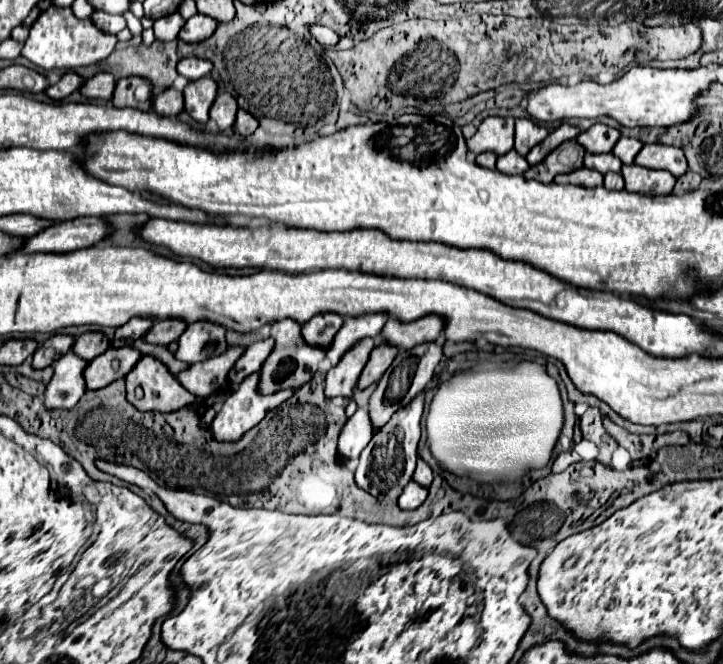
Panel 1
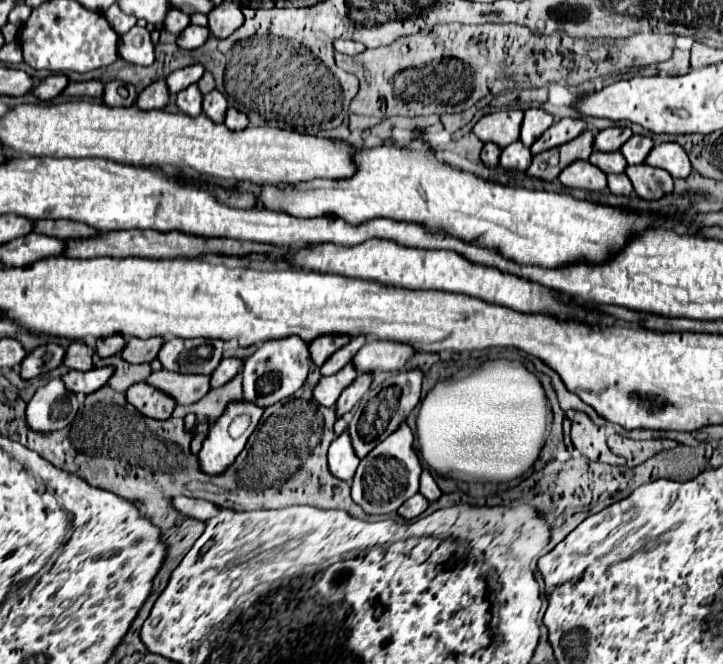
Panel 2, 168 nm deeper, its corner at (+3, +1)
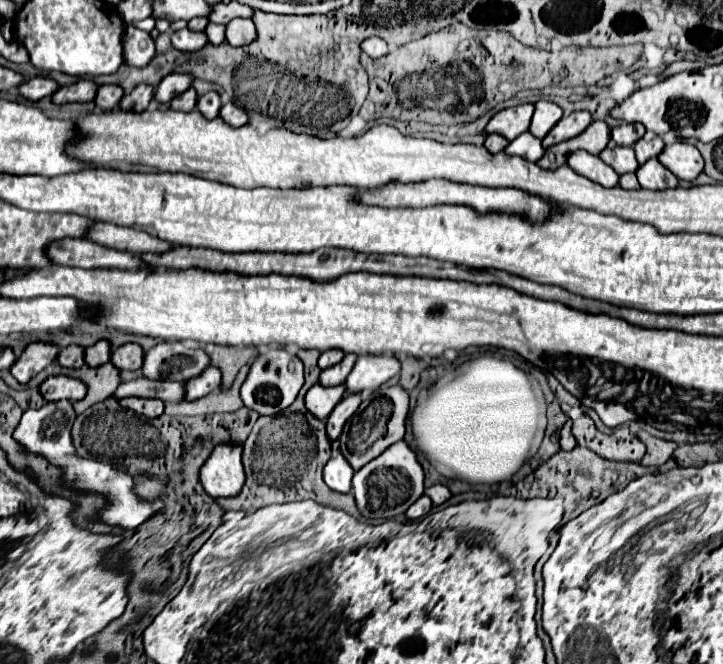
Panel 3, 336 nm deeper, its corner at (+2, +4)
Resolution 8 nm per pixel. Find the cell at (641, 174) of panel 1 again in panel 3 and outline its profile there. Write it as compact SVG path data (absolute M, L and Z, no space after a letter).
M651 158L647 160L639 170L637 170L637 178L641 188L647 190L667 190L667 188L675 188L677 186L677 176L671 174L659 160Z

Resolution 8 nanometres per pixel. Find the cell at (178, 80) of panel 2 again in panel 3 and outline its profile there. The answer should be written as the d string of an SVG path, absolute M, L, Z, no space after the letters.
M171 74L171 76L165 76L161 80L161 84L157 86L155 94L153 94L153 100L161 102L161 104L167 104L171 102L177 94L185 92L191 84L191 78L187 74Z

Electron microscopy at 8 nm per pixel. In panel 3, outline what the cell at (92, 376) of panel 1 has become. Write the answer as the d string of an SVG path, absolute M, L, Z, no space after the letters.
M49 376L41 386L39 392L45 402L57 402L57 400L83 400L85 398L85 384L75 378L67 376Z

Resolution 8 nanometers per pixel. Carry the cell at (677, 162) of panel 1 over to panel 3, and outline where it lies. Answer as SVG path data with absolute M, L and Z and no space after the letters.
M675 142L671 146L665 146L663 154L659 156L659 162L669 168L677 178L693 182L703 172L703 156L701 152L685 142Z

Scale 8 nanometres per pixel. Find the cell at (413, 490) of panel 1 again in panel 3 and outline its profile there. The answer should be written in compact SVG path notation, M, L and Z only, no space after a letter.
M421 496L409 510L407 510L407 518L409 520L417 520L417 518L421 518L421 516L425 516L425 514L429 514L433 510L433 504L431 504L431 498L429 496Z

